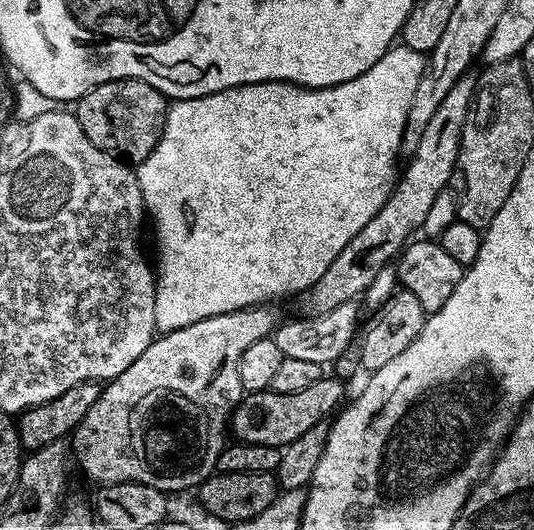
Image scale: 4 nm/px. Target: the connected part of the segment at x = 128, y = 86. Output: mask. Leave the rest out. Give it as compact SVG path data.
M124 77L121 81L109 81L97 85L76 102L76 116L84 135L90 142L130 163L141 163L156 147L166 130L168 98L156 87L138 81L134 77Z

